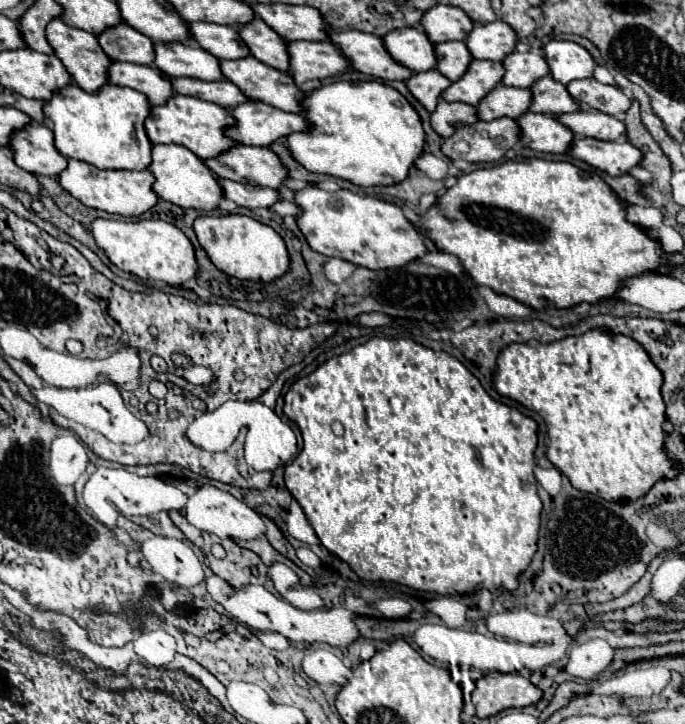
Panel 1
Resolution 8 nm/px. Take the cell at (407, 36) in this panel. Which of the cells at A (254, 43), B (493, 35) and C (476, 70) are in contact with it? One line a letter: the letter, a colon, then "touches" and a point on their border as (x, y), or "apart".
A: apart
B: apart
C: apart

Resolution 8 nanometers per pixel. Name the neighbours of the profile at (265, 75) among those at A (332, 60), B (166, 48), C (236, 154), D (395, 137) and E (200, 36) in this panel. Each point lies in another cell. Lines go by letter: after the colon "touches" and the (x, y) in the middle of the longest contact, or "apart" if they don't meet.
A: touches (293, 79)
B: touches (219, 69)
C: apart
D: touches (301, 101)
E: touches (234, 59)

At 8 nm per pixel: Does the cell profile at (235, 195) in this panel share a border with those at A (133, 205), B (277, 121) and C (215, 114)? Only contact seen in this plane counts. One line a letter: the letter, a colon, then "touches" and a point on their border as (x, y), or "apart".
A: apart
B: apart
C: apart

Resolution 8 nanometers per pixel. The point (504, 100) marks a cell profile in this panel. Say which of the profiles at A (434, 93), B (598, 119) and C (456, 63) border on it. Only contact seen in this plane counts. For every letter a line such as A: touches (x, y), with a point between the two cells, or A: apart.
A: apart
B: apart
C: apart

